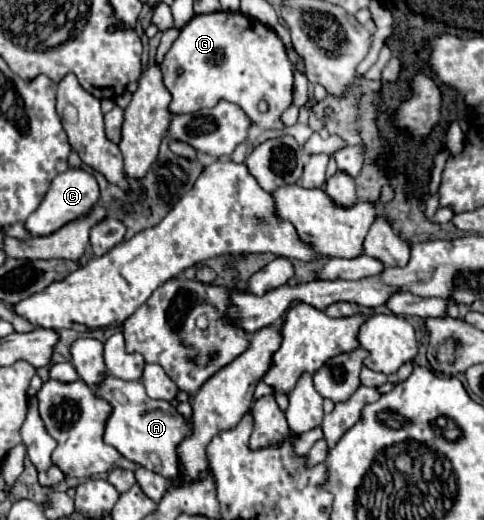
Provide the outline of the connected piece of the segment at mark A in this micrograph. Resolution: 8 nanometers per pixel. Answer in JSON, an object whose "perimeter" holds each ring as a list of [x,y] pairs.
{"perimeter":[[[107,377],[95,391],[99,397],[111,403],[113,413],[105,427],[105,443],[113,445],[129,461],[143,465],[163,475],[171,485],[181,479],[181,465],[177,447],[191,435],[191,421],[185,419],[173,403],[149,399],[141,381],[123,381]]]}

